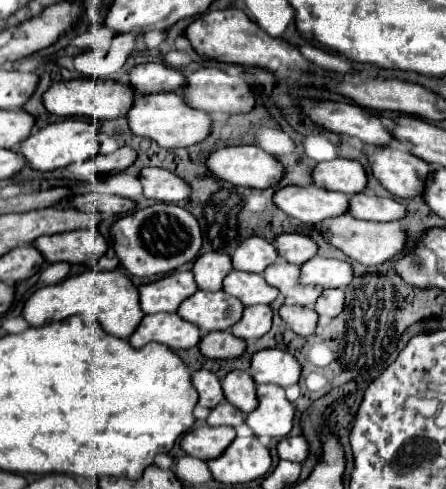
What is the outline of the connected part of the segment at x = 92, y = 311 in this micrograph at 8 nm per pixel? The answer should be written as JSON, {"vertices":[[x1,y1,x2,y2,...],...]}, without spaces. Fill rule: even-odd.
{"vertices":[[118,270,84,272,78,276,66,278,60,284,44,286,28,298,28,302,24,304,24,312,22,312,22,316,28,320,30,326,44,326,48,322,64,320,74,314,100,322,106,332,110,332,118,338,128,338,136,330,140,320,144,318,144,312,140,308,138,288,130,282,130,278,126,274,122,274]]}

